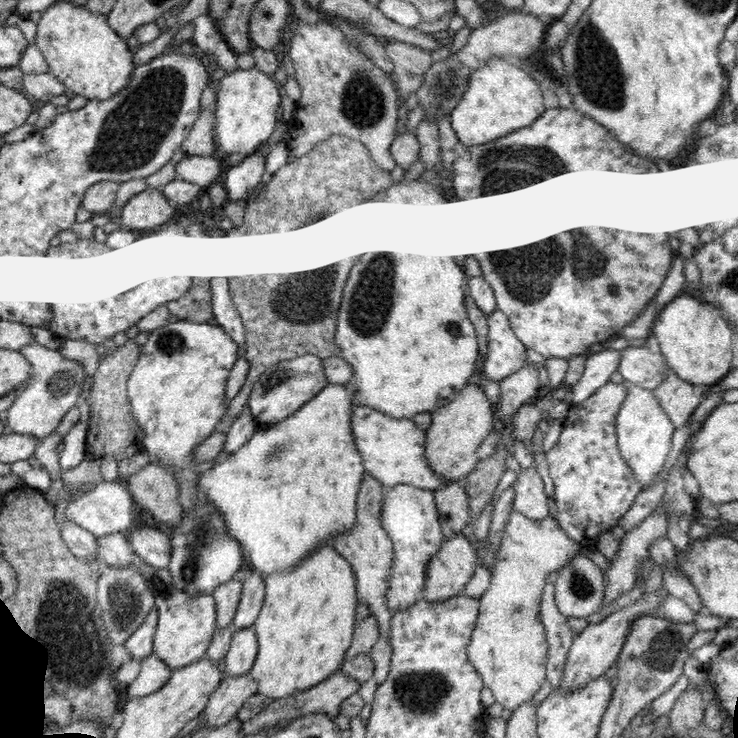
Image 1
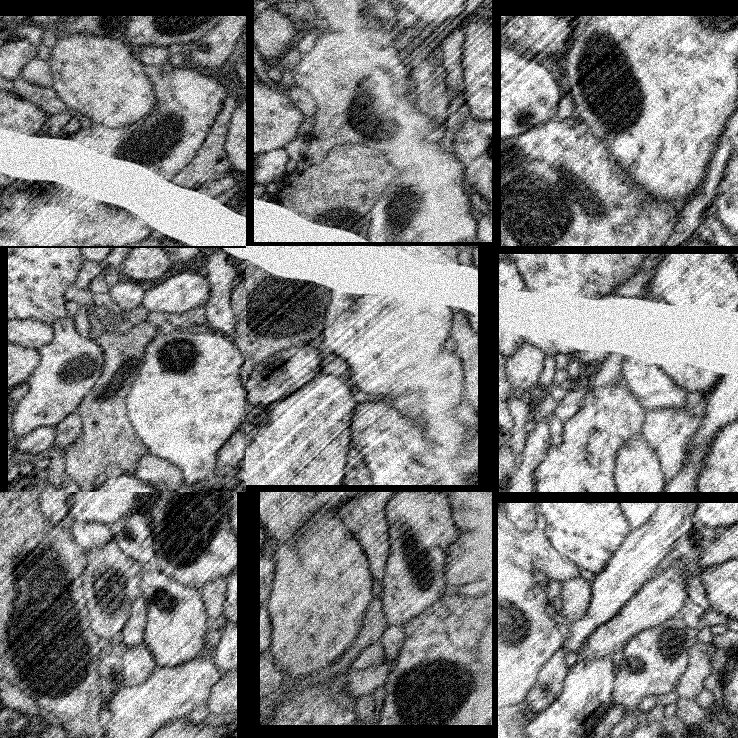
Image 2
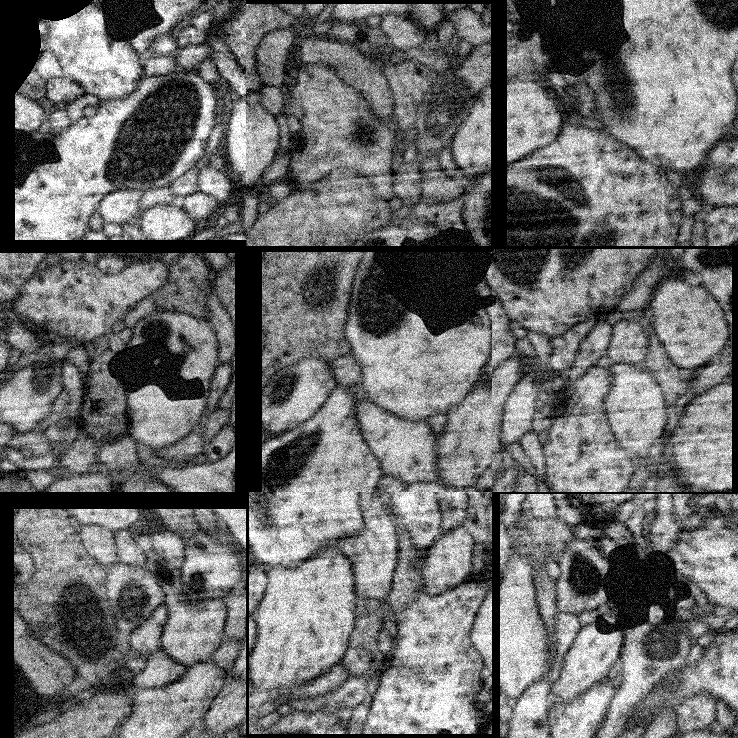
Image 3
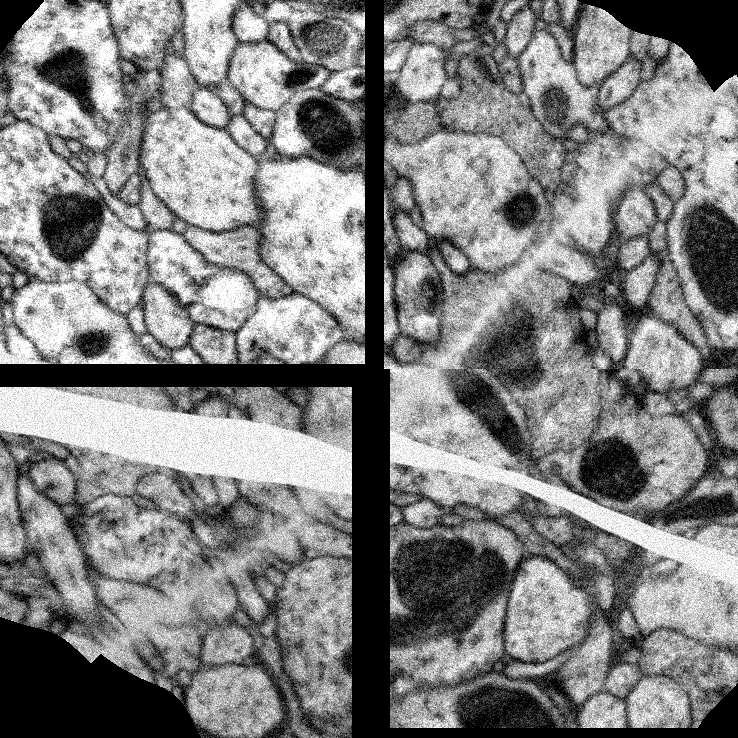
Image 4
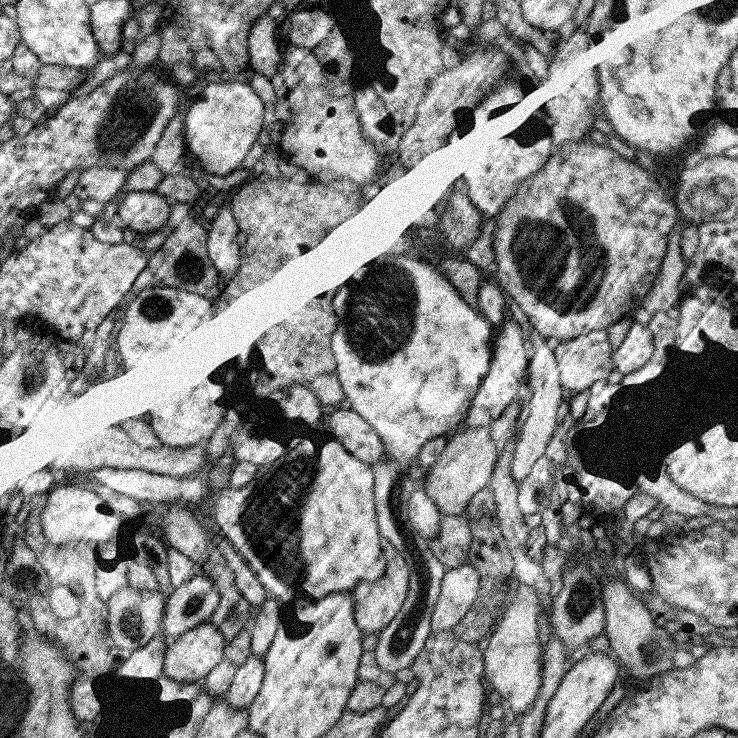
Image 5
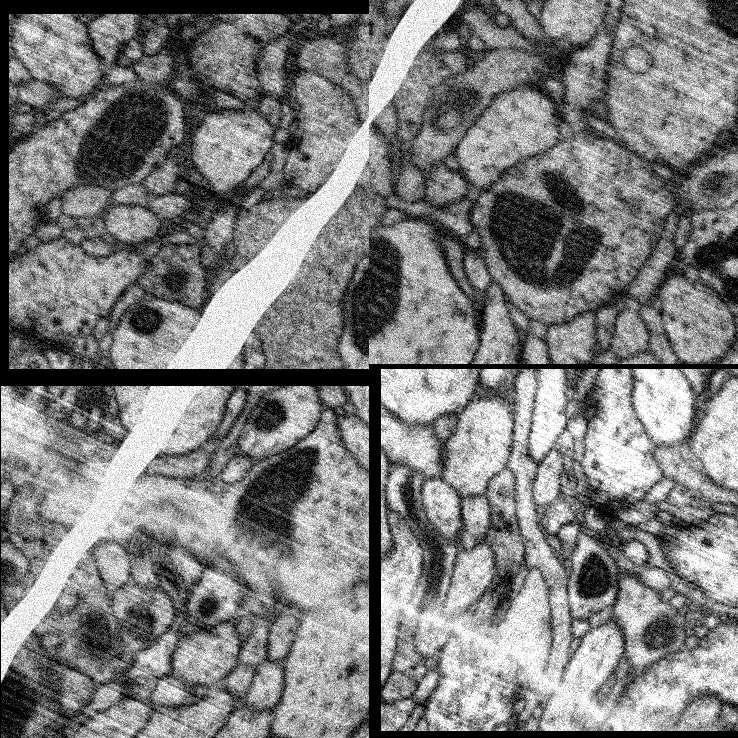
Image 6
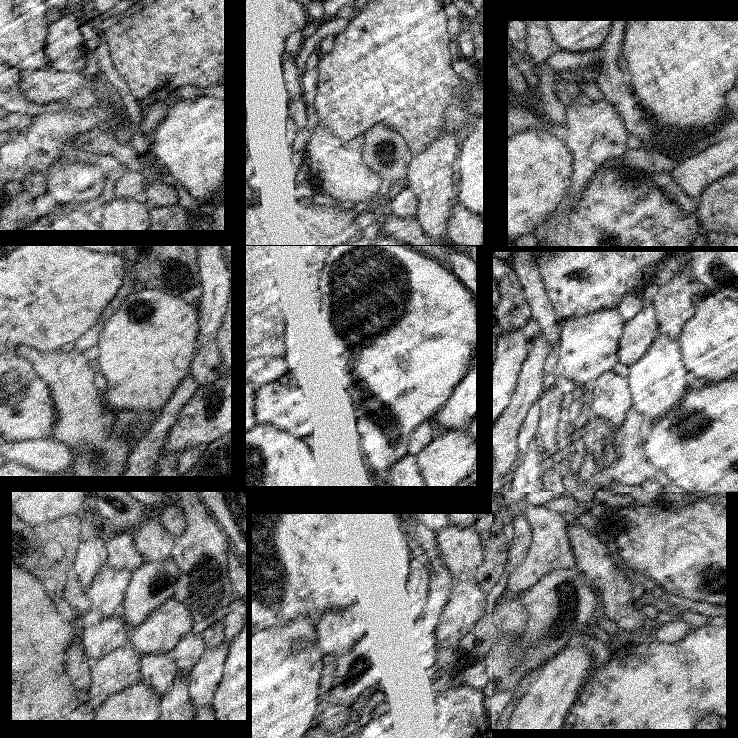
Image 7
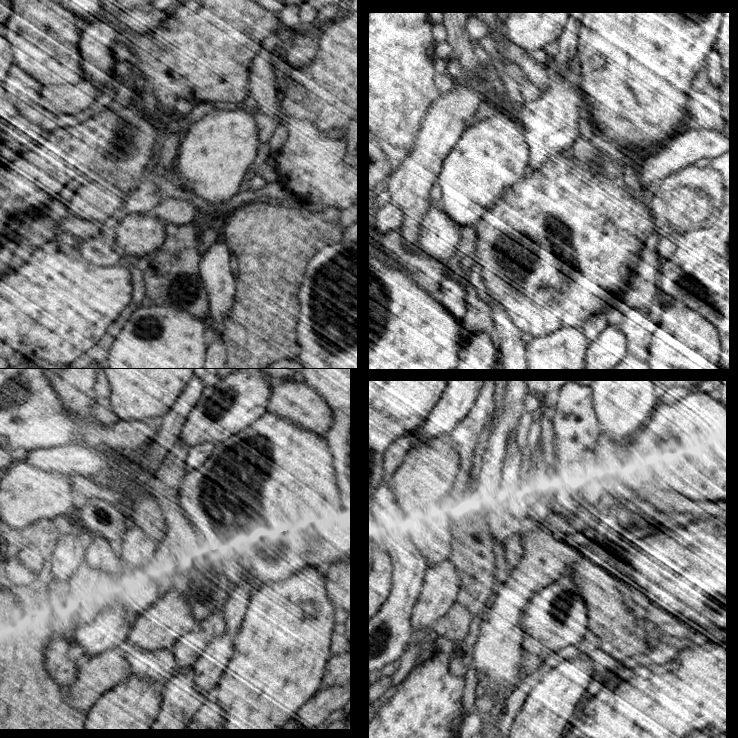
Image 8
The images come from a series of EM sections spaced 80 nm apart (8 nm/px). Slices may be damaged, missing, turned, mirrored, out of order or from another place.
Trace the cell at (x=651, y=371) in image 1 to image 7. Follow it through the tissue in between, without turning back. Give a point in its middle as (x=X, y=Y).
(x=639, y=332)

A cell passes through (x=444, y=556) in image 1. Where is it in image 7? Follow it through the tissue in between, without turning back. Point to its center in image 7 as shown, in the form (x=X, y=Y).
(x=465, y=606)

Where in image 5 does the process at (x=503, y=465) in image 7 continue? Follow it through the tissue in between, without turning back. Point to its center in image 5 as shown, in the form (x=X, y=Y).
(x=501, y=430)

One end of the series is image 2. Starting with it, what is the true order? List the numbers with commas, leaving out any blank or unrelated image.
2, 4, 1, 3, 6, 5, 8, 7

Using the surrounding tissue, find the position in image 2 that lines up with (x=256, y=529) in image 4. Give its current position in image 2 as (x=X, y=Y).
(x=505, y=406)

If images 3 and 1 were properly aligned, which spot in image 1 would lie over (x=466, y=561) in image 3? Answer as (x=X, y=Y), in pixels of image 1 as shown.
(x=464, y=576)

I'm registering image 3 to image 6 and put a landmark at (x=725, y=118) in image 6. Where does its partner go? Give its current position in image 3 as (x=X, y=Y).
(x=719, y=106)

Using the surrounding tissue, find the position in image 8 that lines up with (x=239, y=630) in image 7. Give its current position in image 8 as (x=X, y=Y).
(x=240, y=632)

